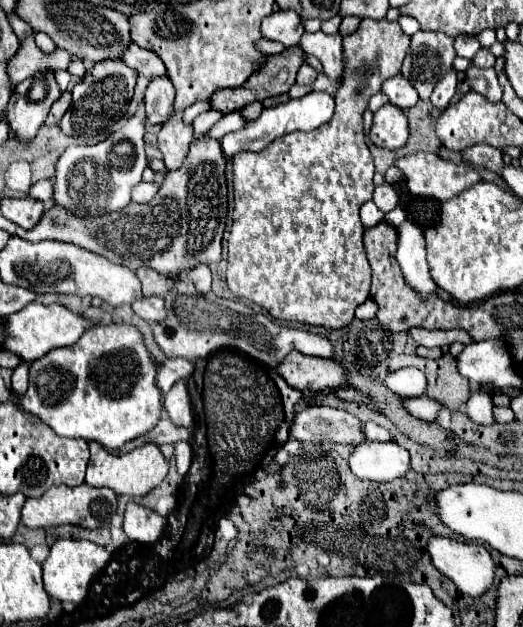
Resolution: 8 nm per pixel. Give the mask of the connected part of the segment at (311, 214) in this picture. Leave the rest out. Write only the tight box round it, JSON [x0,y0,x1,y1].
[226,19,410,329]

